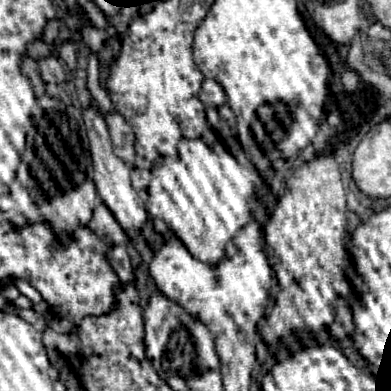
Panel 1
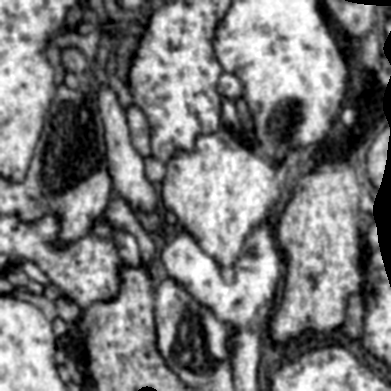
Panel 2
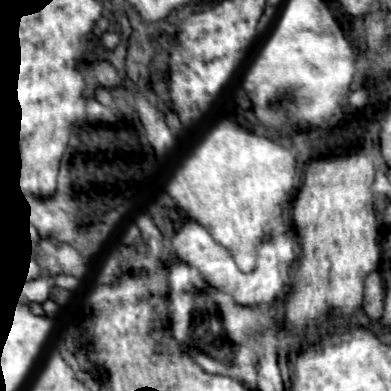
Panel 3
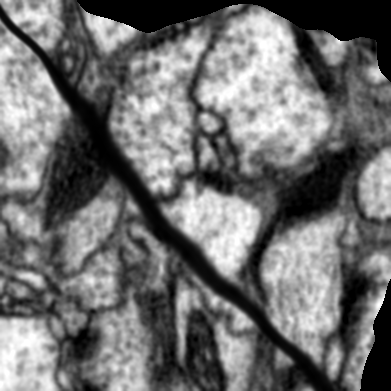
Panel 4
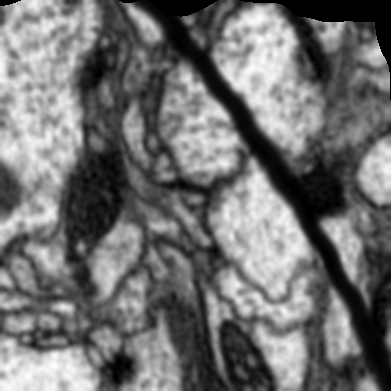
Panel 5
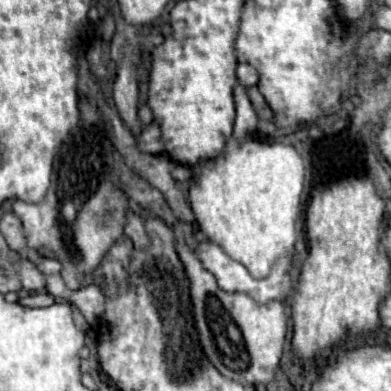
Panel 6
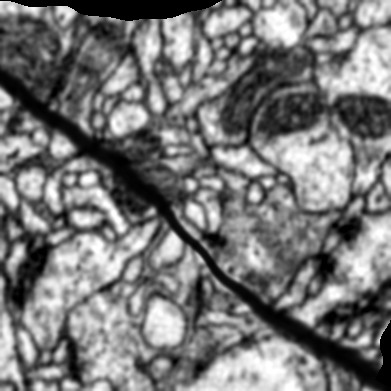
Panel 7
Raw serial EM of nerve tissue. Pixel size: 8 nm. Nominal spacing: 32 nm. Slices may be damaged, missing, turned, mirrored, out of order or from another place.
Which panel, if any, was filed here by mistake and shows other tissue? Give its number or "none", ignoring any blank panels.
7

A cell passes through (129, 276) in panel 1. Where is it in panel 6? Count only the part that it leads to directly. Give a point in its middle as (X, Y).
(134, 229)

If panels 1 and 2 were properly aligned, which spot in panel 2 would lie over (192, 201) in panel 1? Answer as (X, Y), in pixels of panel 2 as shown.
(206, 193)

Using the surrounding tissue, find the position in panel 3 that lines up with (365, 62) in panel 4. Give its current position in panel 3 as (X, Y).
(385, 8)

